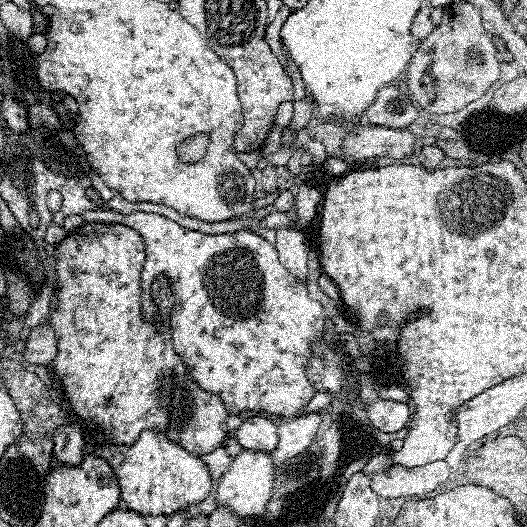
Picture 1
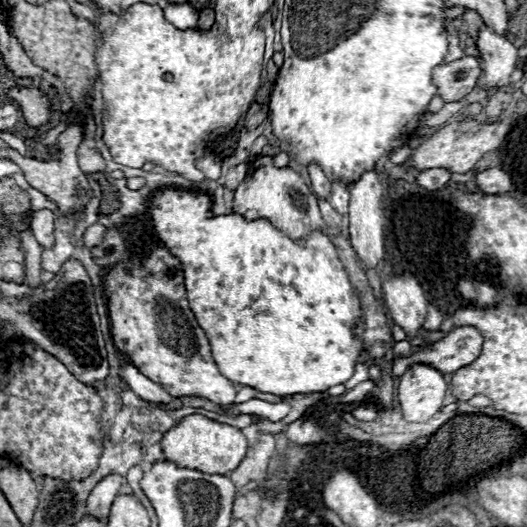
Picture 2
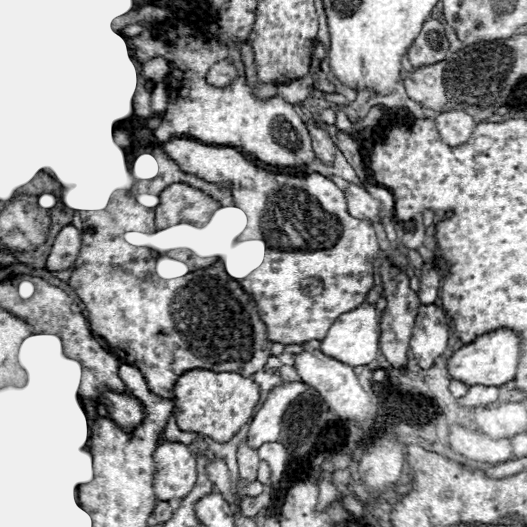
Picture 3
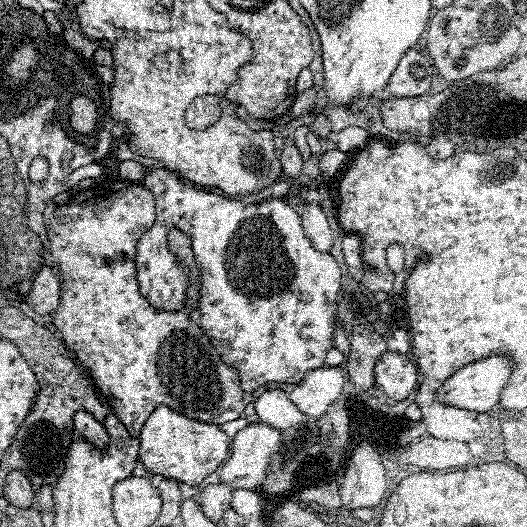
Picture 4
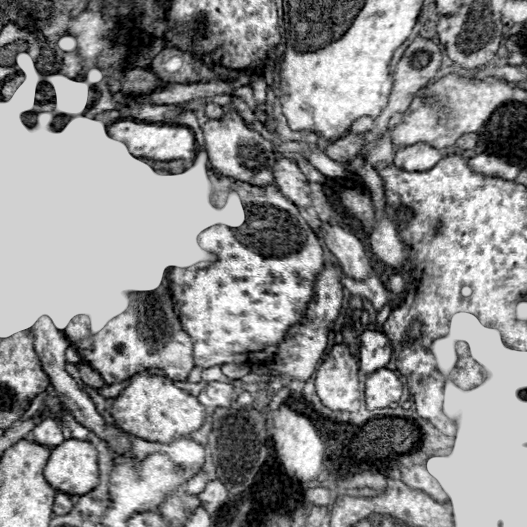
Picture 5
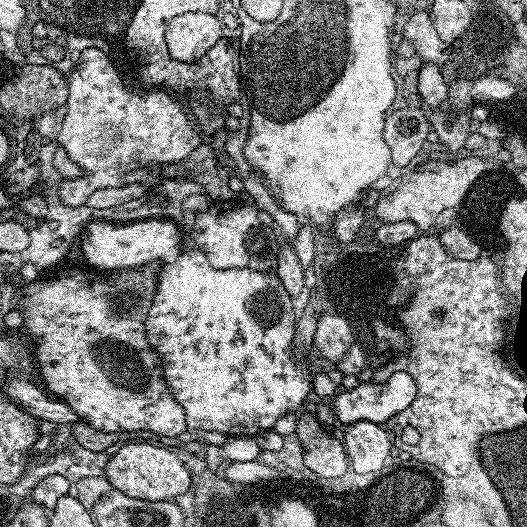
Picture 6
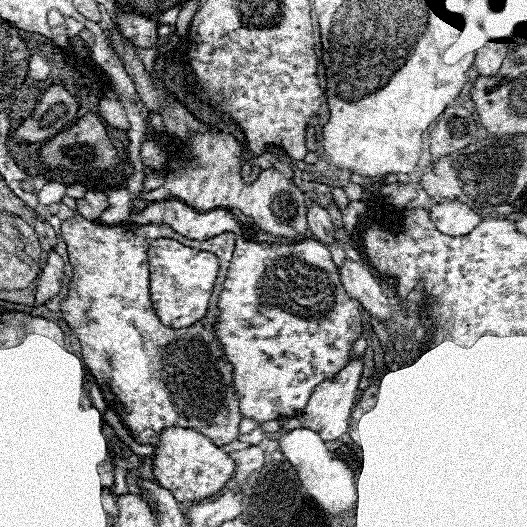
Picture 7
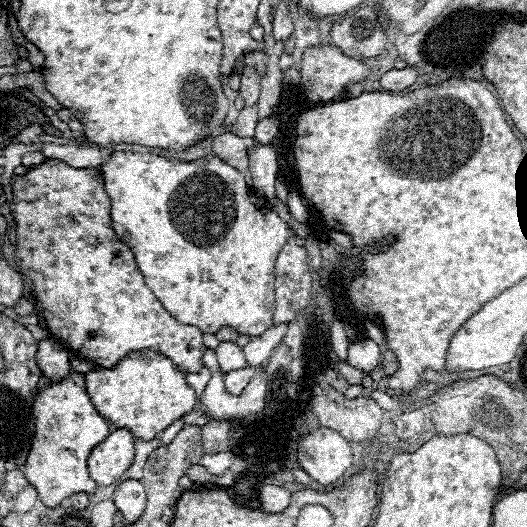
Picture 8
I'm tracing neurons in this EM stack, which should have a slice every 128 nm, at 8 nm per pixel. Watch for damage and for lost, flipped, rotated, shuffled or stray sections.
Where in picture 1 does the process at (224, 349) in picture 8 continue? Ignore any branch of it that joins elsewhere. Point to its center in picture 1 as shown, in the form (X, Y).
(258, 433)

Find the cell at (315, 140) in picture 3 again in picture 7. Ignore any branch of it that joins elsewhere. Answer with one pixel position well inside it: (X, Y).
(319, 222)

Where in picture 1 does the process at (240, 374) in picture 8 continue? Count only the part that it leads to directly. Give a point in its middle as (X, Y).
(245, 488)

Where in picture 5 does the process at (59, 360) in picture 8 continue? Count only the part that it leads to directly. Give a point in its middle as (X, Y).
(47, 432)

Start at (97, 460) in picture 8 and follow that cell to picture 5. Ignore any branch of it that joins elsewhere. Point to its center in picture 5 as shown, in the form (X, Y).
(72, 468)

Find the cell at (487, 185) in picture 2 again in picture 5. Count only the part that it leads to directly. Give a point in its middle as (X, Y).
(488, 166)

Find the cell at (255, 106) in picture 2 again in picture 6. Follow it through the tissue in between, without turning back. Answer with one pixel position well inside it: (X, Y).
(202, 167)

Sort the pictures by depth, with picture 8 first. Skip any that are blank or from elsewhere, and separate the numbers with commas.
8, 1, 4, 3, 7, 5, 6, 2

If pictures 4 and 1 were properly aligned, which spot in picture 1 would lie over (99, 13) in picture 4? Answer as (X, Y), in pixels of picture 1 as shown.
(60, 61)

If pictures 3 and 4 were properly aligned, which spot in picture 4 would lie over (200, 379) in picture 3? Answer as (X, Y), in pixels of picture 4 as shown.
(172, 426)

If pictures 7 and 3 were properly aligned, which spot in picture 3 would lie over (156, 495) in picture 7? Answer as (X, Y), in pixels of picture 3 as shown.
(192, 439)

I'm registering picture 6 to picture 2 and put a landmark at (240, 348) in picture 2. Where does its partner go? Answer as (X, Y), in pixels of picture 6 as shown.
(197, 387)

